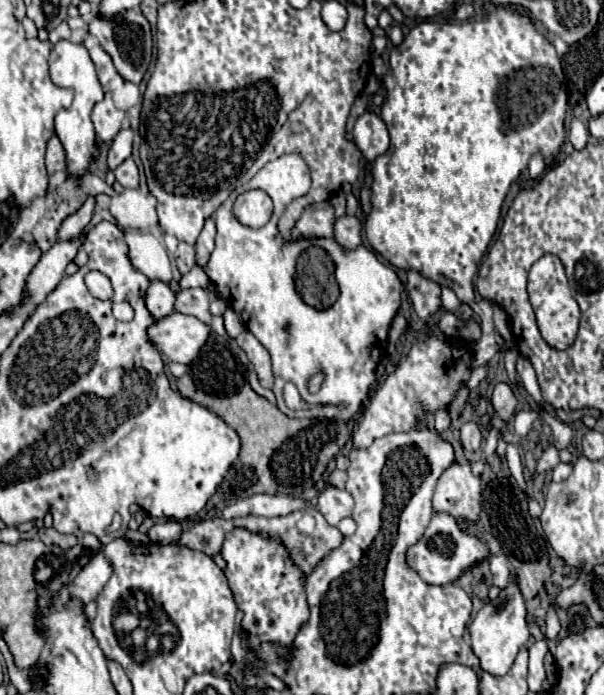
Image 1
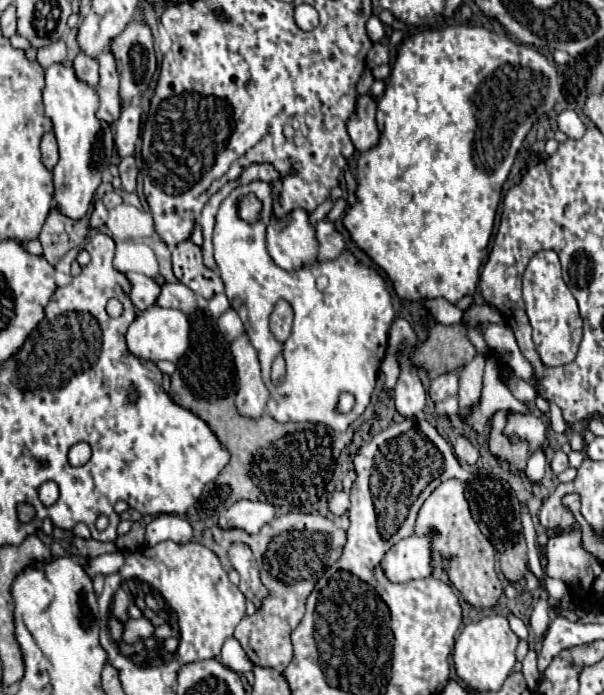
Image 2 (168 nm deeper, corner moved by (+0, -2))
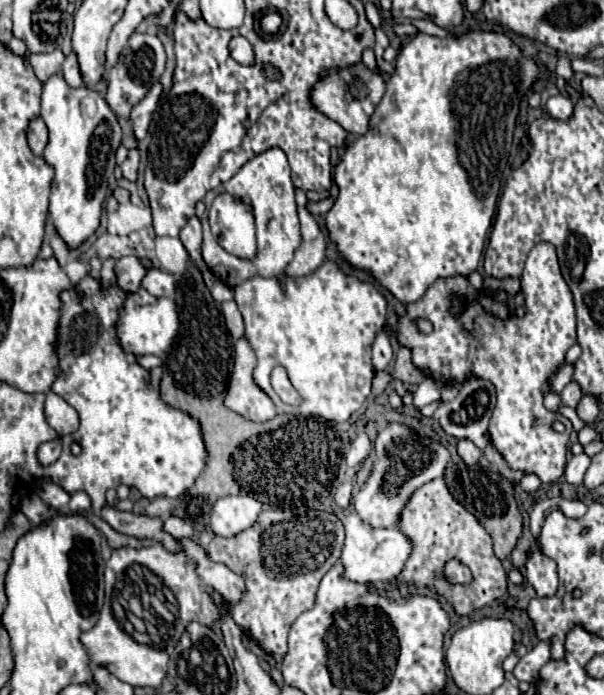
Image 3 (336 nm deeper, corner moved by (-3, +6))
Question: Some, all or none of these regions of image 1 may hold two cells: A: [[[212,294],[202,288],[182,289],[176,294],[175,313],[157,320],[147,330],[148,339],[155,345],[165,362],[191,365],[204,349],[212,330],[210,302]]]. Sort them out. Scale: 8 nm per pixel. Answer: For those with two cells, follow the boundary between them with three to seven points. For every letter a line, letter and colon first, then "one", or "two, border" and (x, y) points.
A: two, border (175, 311), (193, 315), (209, 325)

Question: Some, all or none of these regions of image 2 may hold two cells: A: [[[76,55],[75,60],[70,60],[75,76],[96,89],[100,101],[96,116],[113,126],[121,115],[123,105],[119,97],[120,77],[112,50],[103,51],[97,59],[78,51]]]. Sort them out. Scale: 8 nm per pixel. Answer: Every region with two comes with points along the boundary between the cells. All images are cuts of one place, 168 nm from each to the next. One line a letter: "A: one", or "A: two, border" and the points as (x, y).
A: two, border (96, 59), (98, 64), (96, 88)

